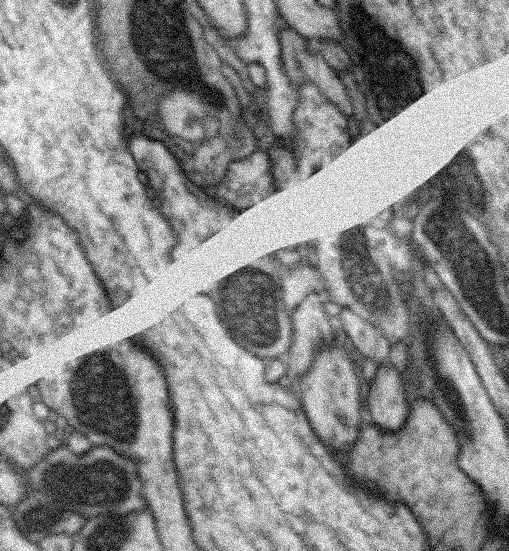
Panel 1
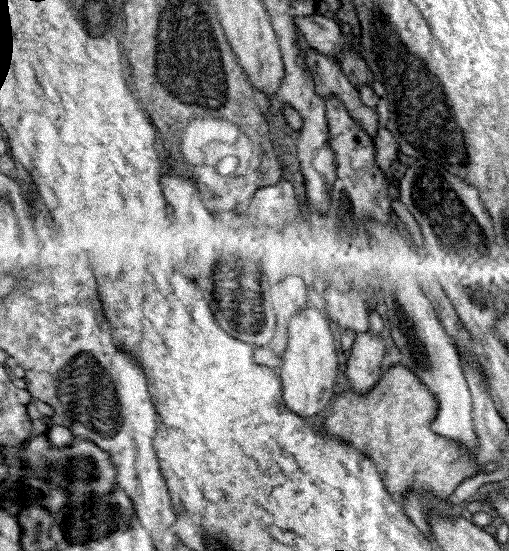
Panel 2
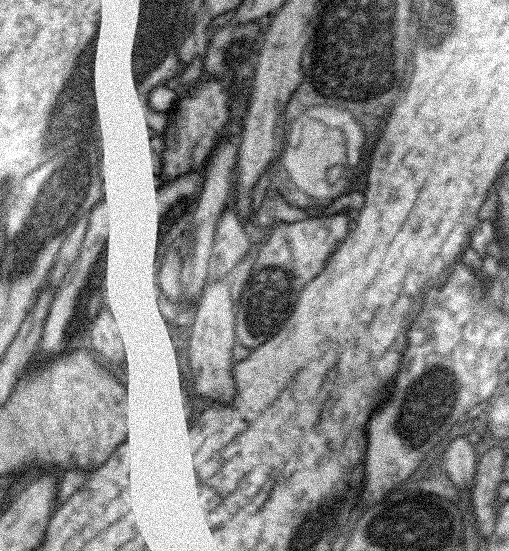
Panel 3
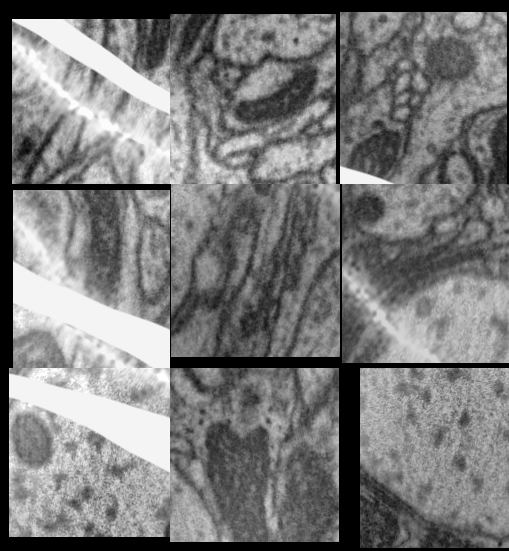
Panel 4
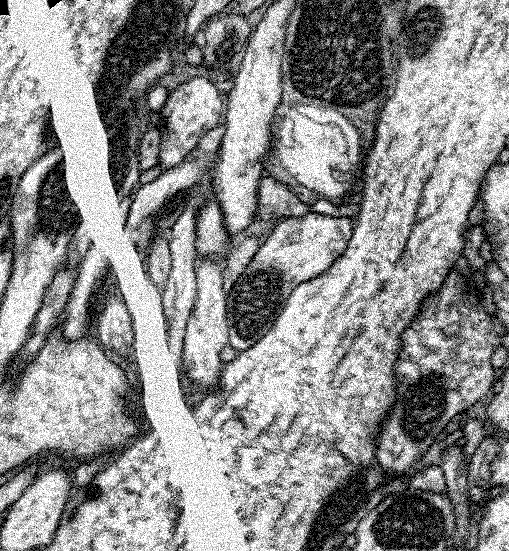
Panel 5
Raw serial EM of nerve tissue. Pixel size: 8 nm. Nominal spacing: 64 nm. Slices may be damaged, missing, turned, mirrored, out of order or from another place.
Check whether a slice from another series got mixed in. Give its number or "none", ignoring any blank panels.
4

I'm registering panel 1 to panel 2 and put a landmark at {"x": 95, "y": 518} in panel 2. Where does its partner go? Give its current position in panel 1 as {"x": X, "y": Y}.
{"x": 115, "y": 536}

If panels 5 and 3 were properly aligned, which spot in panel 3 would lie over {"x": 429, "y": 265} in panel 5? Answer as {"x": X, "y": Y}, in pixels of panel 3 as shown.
{"x": 434, "y": 266}

